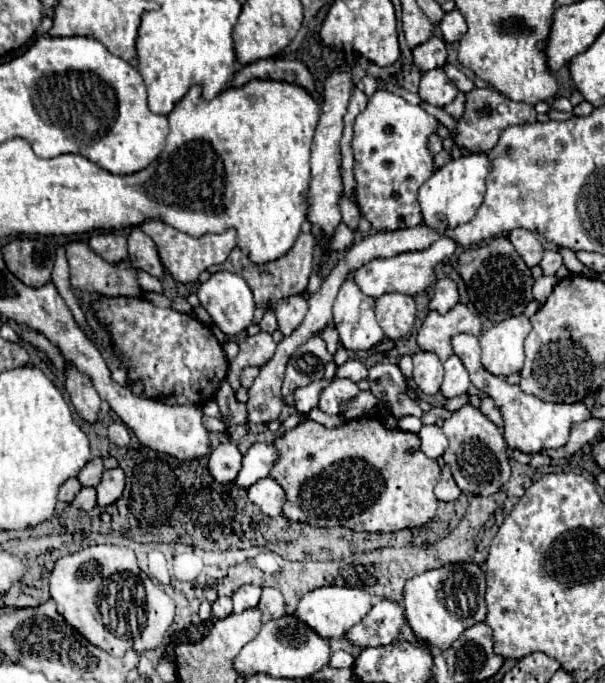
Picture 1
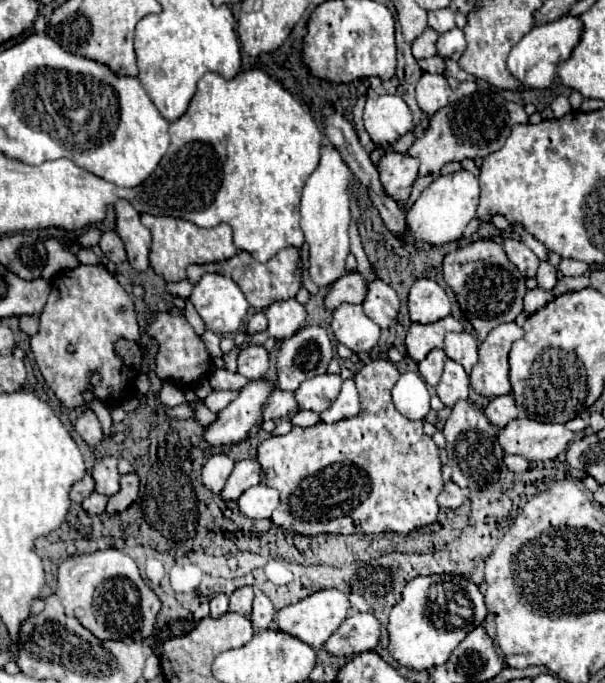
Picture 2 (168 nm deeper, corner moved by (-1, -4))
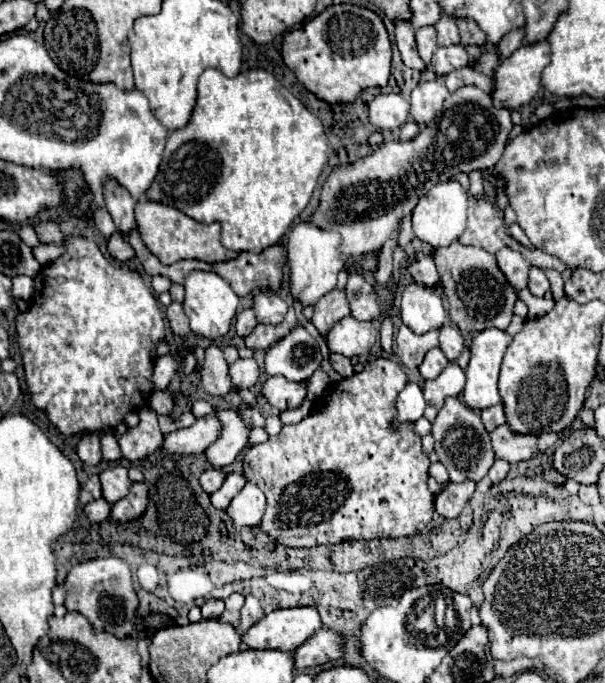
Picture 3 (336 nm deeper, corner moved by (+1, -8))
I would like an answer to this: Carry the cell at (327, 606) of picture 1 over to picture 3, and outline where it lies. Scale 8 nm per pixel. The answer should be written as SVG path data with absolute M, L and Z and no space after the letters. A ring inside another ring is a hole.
M287 608L265 614L243 636L243 646L249 650L283 650L293 652L313 632L321 628L321 618L315 608Z

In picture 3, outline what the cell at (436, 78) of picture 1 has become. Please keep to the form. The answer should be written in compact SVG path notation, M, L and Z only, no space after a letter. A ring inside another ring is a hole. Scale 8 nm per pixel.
M441 78L431 82L421 82L411 94L411 116L417 124L429 124L441 110L449 92Z

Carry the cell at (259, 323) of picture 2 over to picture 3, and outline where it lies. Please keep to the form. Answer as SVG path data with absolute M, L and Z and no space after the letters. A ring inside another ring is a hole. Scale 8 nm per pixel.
M251 308L247 310L241 310L237 314L237 320L235 320L235 330L237 330L237 336L245 338L253 332L253 328L257 326L257 318L255 318L255 312Z

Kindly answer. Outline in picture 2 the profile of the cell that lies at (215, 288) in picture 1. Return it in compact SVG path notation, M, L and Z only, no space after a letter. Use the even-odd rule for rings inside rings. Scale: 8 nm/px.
M203 274L203 278L199 280L199 284L195 284L189 298L195 310L199 312L199 316L205 320L207 330L221 334L221 336L237 332L249 314L249 302L245 294L241 292L241 288L231 278L221 276L221 274Z

